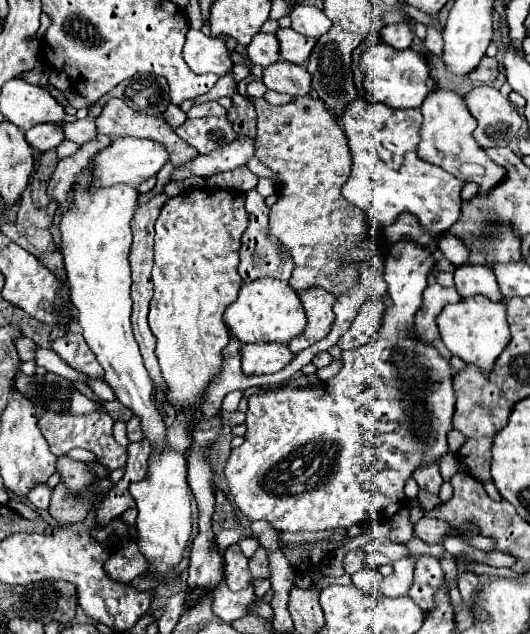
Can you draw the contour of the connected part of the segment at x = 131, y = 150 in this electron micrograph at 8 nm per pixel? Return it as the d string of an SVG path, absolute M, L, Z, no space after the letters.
M120 137L114 139L106 149L98 151L92 157L92 167L90 169L82 169L72 185L72 191L76 187L110 187L116 183L124 183L130 187L138 187L142 181L146 181L150 175L156 175L160 171L160 167L168 161L168 153L164 149L164 145L154 143L150 139L136 139L136 137Z

